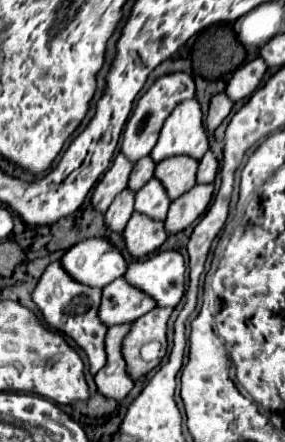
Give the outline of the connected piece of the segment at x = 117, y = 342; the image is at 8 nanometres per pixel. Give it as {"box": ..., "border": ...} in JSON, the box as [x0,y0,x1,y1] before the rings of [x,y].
{"box":[95,322,135,400],"border":[[[133,322],[115,324],[107,332],[107,368],[99,370],[95,374],[95,382],[99,392],[113,400],[123,400],[131,388],[135,386],[135,380],[131,378],[127,370],[127,362],[123,356],[123,338],[131,330]]]}

